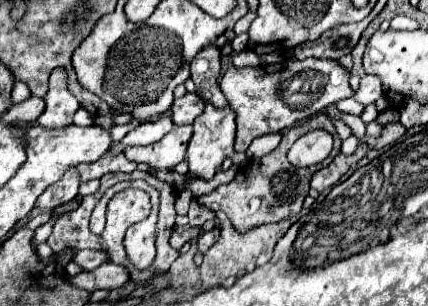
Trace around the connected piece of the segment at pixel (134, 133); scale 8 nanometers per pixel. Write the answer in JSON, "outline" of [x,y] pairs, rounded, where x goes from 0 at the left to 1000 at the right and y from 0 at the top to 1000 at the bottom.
{"outline":[[[381,373],[381,379],[371,379],[371,386],[357,392],[357,399],[334,399],[334,405],[325,405],[315,425],[306,425],[306,431],[273,471],[273,484],[264,477],[264,497],[283,497],[297,471],[301,471],[301,477],[343,477],[343,471],[357,471],[357,464],[376,458],[400,418],[404,418],[404,392],[400,392],[395,373]]]}

